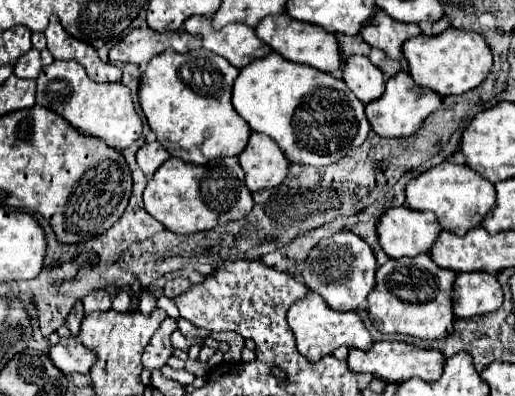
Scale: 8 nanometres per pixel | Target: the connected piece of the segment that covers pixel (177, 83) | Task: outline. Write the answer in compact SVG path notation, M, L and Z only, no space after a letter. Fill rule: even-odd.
M203 47L183 55L165 49L147 63L139 87L141 109L169 155L205 165L213 159L239 155L245 149L251 129L231 105L231 89L237 75L237 67Z

